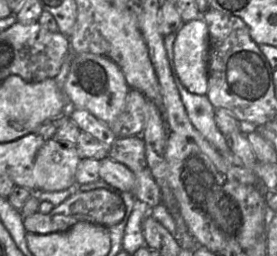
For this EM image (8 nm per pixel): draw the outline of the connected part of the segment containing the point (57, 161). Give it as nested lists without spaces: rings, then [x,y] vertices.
[[[50,139],[35,158],[36,182],[43,191],[62,191],[76,183],[76,170],[82,157],[76,144]]]

